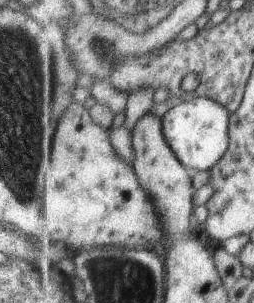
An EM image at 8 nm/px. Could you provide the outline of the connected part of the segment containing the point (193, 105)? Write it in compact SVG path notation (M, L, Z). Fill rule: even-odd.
M204 96L183 100L162 117L163 132L170 147L188 170L210 172L229 150L230 116L229 109L218 100Z

